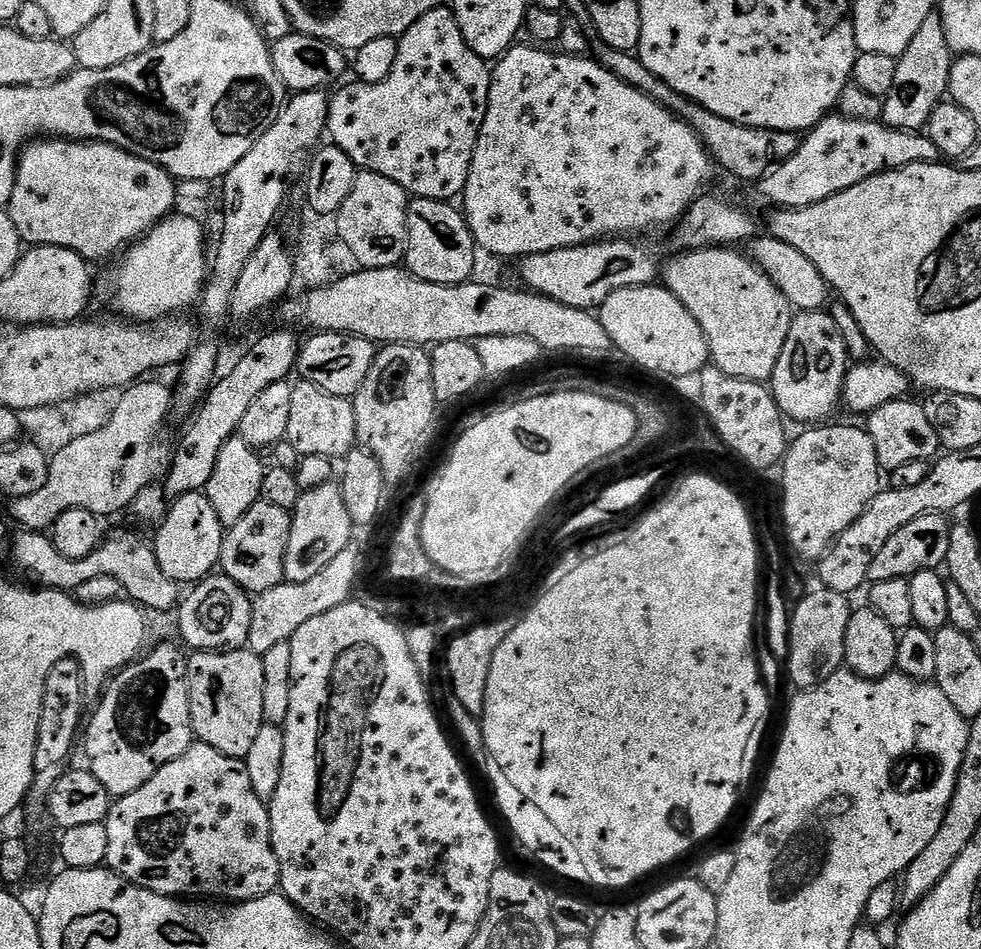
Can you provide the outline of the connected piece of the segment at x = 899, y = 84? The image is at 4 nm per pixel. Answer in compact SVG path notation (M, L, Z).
M933 12L922 22L921 29L900 57L897 57L894 83L890 94L883 97L884 106L881 119L891 128L920 130L929 120L930 114L947 95L949 74L954 53L946 42L945 28L939 13Z

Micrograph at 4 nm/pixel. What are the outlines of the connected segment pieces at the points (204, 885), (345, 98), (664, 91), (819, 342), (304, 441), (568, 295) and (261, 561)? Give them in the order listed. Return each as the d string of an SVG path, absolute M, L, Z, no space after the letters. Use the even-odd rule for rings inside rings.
M193 743L174 762L162 766L150 782L138 786L134 794L119 797L108 811L106 823L110 834L107 867L140 888L177 898L239 902L273 895L280 887L280 867L272 849L268 804L254 794L243 760L235 760L208 744Z
M448 6L422 14L422 18L399 37L399 42L398 58L394 70L390 70L390 78L377 84L345 83L340 86L345 88L337 87L331 93L327 135L330 140L332 136L331 143L335 147L342 149L356 163L357 169L382 174L382 178L398 182L409 197L455 201L468 181L478 134L486 118L492 68L489 61L470 50L466 38L462 38L456 15Z
M601 43L600 49L594 52L595 59L606 70L610 70L618 78L622 78L626 83L642 90L646 95L654 98L659 104L665 104L671 112L682 117L689 126L700 135L700 141L708 149L713 161L720 164L728 172L733 172L740 180L749 180L755 182L773 167L772 148L780 152L781 157L792 155L796 151L798 143L797 137L790 132L781 132L774 139L773 133L766 131L764 128L751 128L742 126L738 122L730 122L726 118L718 118L718 114L710 114L701 104L694 104L691 100L686 99L672 89L666 86L646 66L640 61L639 55L622 50L614 50L609 44ZM772 140L776 140L772 144Z
M821 310L793 315L786 346L778 354L778 366L774 366L770 381L772 397L789 421L801 420L804 426L827 421L832 418L827 416L841 407L849 367L848 347L831 314Z
M300 380L292 384L290 394L290 422L287 440L294 450L302 456L322 454L329 458L343 458L357 447L354 406L347 396L326 394L309 380Z
M605 238L590 244L579 244L573 248L530 254L519 261L520 276L524 279L523 287L535 292L537 296L545 296L554 302L565 304L567 308L599 309L600 304L606 302L610 294L614 294L614 290L657 283L666 255L664 256L658 241L644 239L648 238Z
M259 500L237 524L224 533L219 571L249 594L274 590L274 586L285 583L286 542L290 542L292 513Z

